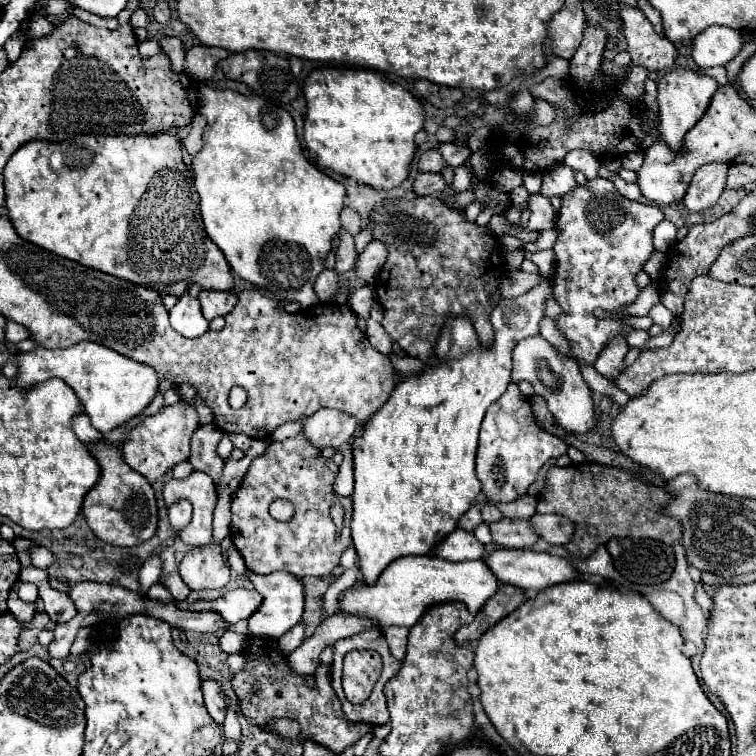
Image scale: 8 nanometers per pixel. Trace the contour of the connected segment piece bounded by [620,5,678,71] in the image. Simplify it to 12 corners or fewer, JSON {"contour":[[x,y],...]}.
{"contour":[[620,9],[632,65],[672,69],[678,51],[646,15]]}

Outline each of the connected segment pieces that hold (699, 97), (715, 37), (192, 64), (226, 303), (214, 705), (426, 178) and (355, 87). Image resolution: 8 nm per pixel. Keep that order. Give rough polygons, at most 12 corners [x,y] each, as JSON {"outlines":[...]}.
{"outlines":[[[690,69],[658,83],[658,133],[672,151],[702,119],[718,83]],[[712,25],[692,41],[698,67],[732,61],[742,49],[736,29]],[[194,45],[186,53],[184,69],[200,83],[214,75],[226,49]],[[202,291],[198,299],[208,321],[228,315],[234,291]],[[202,681],[210,717],[222,725],[226,717],[224,693],[216,681]],[[418,173],[416,195],[442,195],[446,183],[440,173]],[[372,69],[304,85],[311,159],[374,189],[410,175],[422,103]]]}

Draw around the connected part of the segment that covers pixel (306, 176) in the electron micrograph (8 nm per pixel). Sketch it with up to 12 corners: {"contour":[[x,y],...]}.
{"contour":[[200,87],[194,187],[248,283],[318,303],[346,189],[288,111]]}

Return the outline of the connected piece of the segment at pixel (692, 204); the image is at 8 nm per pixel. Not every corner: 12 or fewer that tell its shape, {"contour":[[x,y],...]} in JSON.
{"contour":[[710,163],[694,173],[684,197],[688,211],[718,201],[728,163]]}

